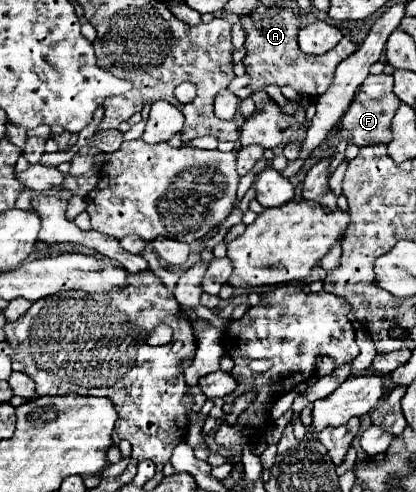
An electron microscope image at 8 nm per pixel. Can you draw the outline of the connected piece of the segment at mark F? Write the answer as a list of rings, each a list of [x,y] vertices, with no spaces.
[[[387,73],[381,75],[369,75],[363,85],[357,89],[357,95],[345,115],[341,117],[341,129],[339,137],[345,139],[351,145],[365,147],[375,143],[389,143],[391,141],[391,119],[399,107],[399,97],[393,93],[393,77]]]

